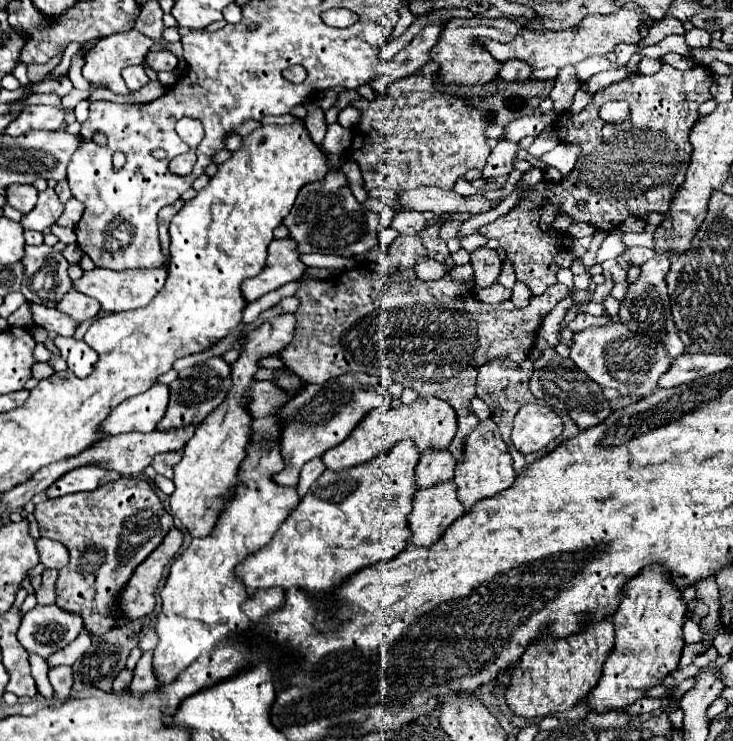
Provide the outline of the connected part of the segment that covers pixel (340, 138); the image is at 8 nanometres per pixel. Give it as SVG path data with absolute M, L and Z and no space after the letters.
M332 123L327 126L325 137L322 141L322 149L326 153L338 153L342 155L344 149L348 149L348 145L352 143L352 131L338 125L338 123Z

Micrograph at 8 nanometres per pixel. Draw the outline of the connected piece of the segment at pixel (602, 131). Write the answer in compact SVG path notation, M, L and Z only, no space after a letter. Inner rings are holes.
M662 65L662 69L654 75L632 73L630 77L596 91L592 95L592 103L588 107L584 107L582 113L578 113L578 115L564 113L558 119L558 123L556 123L558 139L564 143L572 143L572 145L582 147L582 153L578 157L574 171L568 177L564 177L558 185L538 183L538 185L530 187L526 191L526 199L520 201L508 215L498 217L490 225L478 229L478 233L482 233L484 237L498 239L498 243L506 249L506 257L514 261L516 277L532 289L532 295L540 295L546 291L546 287L556 283L558 267L552 265L552 257L556 255L556 251L564 249L564 247L556 249L556 245L554 245L554 243L564 241L564 235L558 233L556 229L552 229L552 221L556 215L566 213L566 215L574 217L574 223L584 221L592 227L618 227L630 215L646 217L650 211L656 211L656 213L668 211L672 191L676 191L680 187L680 181L684 181L688 157L692 155L692 143L688 141L688 129L692 129L696 119L700 117L698 115L700 103L712 99L710 85L712 85L714 77L710 71L704 71L704 69L706 67L698 65L698 67L688 69L688 71L678 71L670 65ZM608 101L626 101L630 107L628 119L618 121L618 123L602 121L598 117L598 111ZM614 163L626 165L626 169L610 169ZM578 201L584 201L586 205L576 209Z

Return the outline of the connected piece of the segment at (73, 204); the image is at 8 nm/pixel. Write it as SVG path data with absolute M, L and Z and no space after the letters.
M70 199L64 205L64 213L60 215L60 219L56 223L62 227L74 227L80 221L82 211L84 211L84 205L80 205L80 201L76 201L76 199Z

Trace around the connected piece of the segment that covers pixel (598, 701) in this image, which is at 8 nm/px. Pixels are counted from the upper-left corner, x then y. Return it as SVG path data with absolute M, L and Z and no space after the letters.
M654 567L642 569L640 575L626 585L624 599L612 617L616 633L614 649L604 663L598 685L588 695L590 711L606 713L624 709L646 697L650 687L660 685L662 679L678 667L684 647L682 625L686 621L686 603L680 595L680 589L668 581L668 573Z

